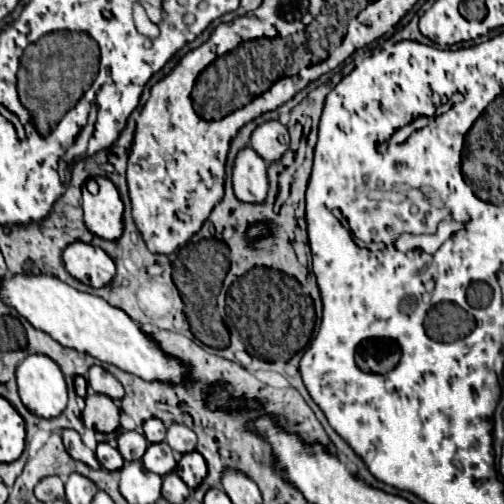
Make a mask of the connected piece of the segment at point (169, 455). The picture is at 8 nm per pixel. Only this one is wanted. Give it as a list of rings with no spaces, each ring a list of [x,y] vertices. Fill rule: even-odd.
[[[158,442],[158,444],[148,444],[148,450],[142,456],[142,462],[148,470],[164,476],[168,472],[172,472],[178,464],[174,450],[166,444],[166,442]]]

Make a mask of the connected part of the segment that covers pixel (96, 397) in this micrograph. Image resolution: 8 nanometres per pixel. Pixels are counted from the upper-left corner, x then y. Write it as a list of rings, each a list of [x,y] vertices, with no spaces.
[[[88,394],[86,406],[82,410],[82,420],[86,428],[92,428],[96,432],[114,432],[118,430],[120,422],[120,410],[108,396],[102,394]]]

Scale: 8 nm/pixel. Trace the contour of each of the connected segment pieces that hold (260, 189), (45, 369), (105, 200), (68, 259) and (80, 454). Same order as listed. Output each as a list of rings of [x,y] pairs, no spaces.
[[[250,144],[244,146],[234,160],[232,180],[234,192],[242,202],[262,202],[268,192],[268,178],[266,178],[266,160],[262,160]]]
[[[30,354],[16,368],[24,406],[42,418],[56,418],[66,408],[66,382],[60,366],[42,354]]]
[[[96,176],[100,192],[92,196],[86,188],[82,188],[82,208],[84,208],[84,224],[88,230],[106,240],[118,240],[122,234],[122,214],[124,204],[120,200],[118,190],[112,180],[104,176]]]
[[[80,240],[66,246],[66,250],[62,252],[62,260],[66,270],[76,280],[92,288],[106,286],[116,274],[114,260],[102,248],[80,242]]]
[[[72,428],[62,430],[62,442],[64,442],[68,454],[74,460],[82,460],[84,464],[88,464],[92,468],[100,468],[100,464],[96,460],[96,454],[82,442],[82,438],[80,438],[80,434],[76,430],[72,430]]]

